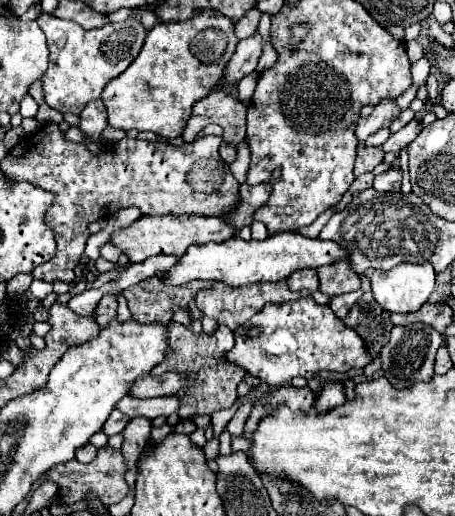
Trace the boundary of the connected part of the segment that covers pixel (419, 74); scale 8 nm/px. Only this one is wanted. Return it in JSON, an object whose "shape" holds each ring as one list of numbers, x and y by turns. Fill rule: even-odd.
{"shape":[[423,57,412,65,412,81,415,86,419,88,426,83,432,66,432,60,428,57]]}

